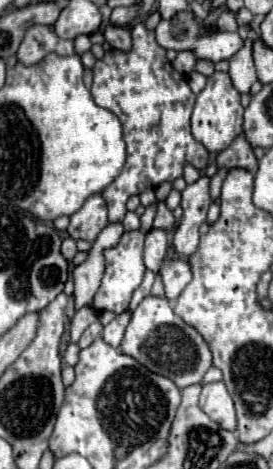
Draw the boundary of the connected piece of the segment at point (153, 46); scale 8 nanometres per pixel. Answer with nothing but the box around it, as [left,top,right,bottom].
[91,24,209,222]

